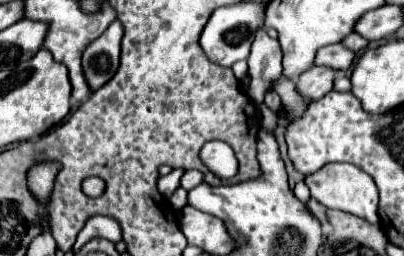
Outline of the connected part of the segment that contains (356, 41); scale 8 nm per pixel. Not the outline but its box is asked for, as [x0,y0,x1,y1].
[342,32,368,52]

